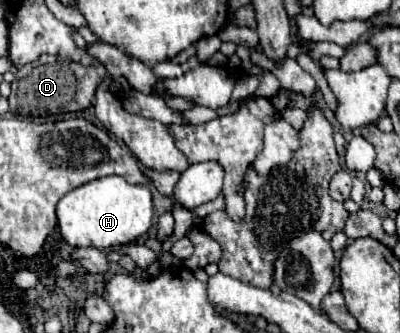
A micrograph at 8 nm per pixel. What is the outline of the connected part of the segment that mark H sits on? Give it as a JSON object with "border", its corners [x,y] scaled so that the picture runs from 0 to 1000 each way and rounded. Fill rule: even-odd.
{"border":[[[258,529],[168,577],[143,613],[148,697],[168,733],[278,745],[313,739],[383,679],[378,574],[363,553],[323,553],[298,529]]]}

